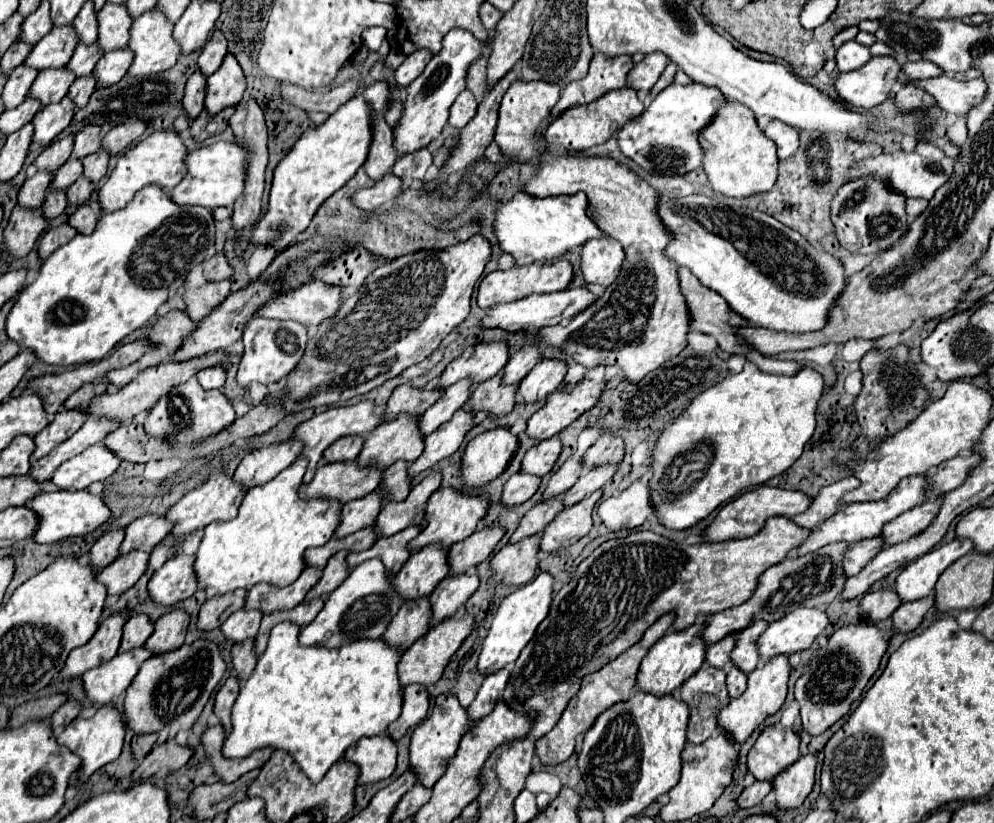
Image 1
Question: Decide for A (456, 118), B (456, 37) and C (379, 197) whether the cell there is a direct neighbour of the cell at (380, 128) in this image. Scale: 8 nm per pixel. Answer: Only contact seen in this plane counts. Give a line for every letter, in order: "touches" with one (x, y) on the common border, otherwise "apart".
A: apart
B: touches (393, 144)
C: touches (384, 175)

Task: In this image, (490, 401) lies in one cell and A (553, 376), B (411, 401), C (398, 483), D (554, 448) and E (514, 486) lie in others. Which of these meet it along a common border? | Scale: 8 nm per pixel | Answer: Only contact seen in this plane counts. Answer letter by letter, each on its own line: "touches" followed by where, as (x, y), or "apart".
A: touches (516, 392)
B: apart
C: apart
D: apart
E: apart

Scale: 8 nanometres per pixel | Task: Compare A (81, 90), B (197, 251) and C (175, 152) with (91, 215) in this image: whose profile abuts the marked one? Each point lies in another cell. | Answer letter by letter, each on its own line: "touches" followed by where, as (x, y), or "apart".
A: apart
B: touches (94, 227)
C: touches (99, 206)

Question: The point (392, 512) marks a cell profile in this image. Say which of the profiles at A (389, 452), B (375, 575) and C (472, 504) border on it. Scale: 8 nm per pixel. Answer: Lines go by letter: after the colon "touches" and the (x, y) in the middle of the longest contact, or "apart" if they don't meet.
A: apart
B: apart
C: touches (426, 505)

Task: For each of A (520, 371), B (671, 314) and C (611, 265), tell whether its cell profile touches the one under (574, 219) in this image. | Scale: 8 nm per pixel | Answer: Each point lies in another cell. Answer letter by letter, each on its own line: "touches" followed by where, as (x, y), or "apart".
A: apart
B: touches (570, 194)
C: touches (591, 239)

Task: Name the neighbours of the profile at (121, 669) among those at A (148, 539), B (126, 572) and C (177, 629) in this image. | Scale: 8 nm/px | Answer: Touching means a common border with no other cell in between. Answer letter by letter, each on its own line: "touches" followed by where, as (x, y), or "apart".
A: apart
B: apart
C: touches (149, 649)

